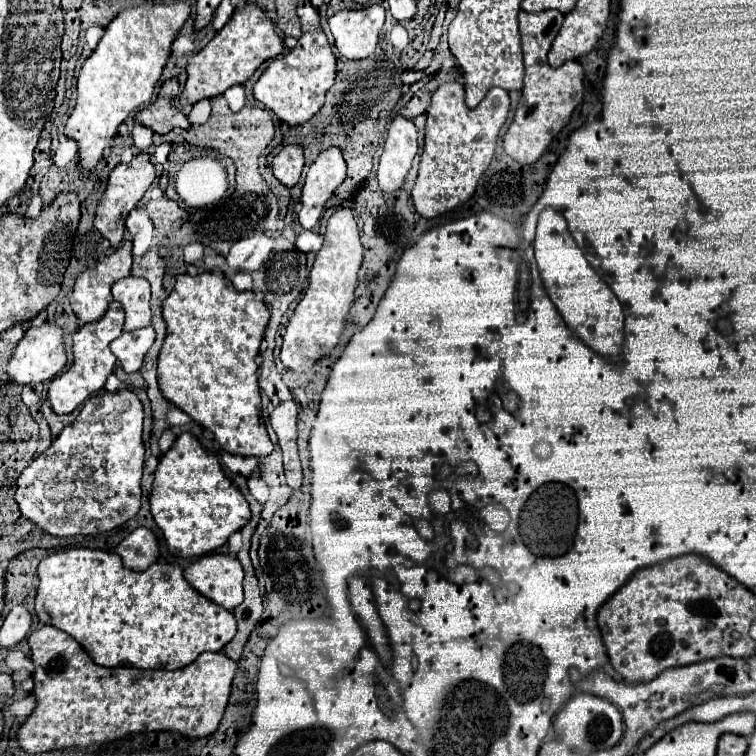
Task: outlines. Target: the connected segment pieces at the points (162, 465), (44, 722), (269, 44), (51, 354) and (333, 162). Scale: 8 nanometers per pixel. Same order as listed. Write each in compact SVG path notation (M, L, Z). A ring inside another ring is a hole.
M182 433L176 439L176 443L160 457L150 493L150 511L156 525L164 533L168 549L180 557L200 557L222 547L228 541L228 537L240 531L250 519L250 507L244 495L228 481L214 453L204 449L192 433Z
M44 625L28 637L32 661L34 661L34 697L38 707L26 719L18 731L18 743L28 753L46 753L66 747L86 747L90 743L106 743L120 739L128 733L142 731L172 731L190 739L212 735L224 715L232 679L236 673L236 661L220 653L202 653L194 663L176 671L144 671L134 667L104 669L98 667L82 645L68 633Z
M244 5L234 11L232 19L206 43L202 51L190 57L188 61L188 81L180 95L182 105L194 105L202 99L212 99L222 95L234 85L246 83L252 73L268 59L274 59L282 53L282 39L276 33L274 23L258 5Z
M42 323L40 327L30 325L28 331L24 331L24 337L18 341L16 351L8 363L8 373L12 379L12 385L38 385L44 381L54 379L60 371L64 371L66 367L66 349L64 349L64 341L62 341L62 329L56 323Z
M328 147L310 165L300 199L302 209L298 213L300 225L304 229L314 229L318 225L326 201L334 195L344 177L346 177L346 163L340 147Z

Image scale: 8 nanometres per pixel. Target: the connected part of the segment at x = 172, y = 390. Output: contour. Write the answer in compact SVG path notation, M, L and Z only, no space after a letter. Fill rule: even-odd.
M198 273L198 275L178 275L176 277L176 285L174 285L174 291L168 295L168 299L162 303L162 309L164 309L164 321L166 321L166 341L160 349L160 355L158 355L158 383L160 383L160 391L162 395L176 407L180 407L182 411L186 411L196 423L200 423L202 427L210 429L218 441L218 445L228 451L228 453L234 453L234 455L252 455L252 457L266 457L272 453L272 441L268 437L268 431L266 431L266 425L262 421L262 403L260 403L260 389L258 389L258 365L256 365L256 355L258 355L258 349L260 349L260 343L264 339L264 329L268 325L268 319L270 319L270 311L268 307L256 299L256 293L254 291L236 291L222 275L216 275L216 273Z

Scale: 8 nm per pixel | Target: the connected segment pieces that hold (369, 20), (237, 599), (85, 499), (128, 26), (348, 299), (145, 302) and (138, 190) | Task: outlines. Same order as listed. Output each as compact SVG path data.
M382 5L344 9L330 17L330 31L334 35L336 49L346 59L354 59L354 61L360 61L372 55L372 51L376 49L382 25L384 25Z
M206 555L188 565L184 577L198 593L228 611L242 603L244 571L232 555Z
M130 389L92 395L76 421L20 473L16 489L20 513L58 537L96 535L132 519L140 511L142 499L142 421L142 403Z
M154 1L124 9L106 27L98 47L80 69L76 107L64 127L64 135L78 143L78 165L82 171L90 171L102 159L104 149L110 145L118 133L118 125L126 121L130 111L150 101L156 81L170 57L172 41L188 17L190 3L186 1L170 5Z
M338 209L328 219L324 245L318 251L314 267L310 271L310 285L286 325L280 359L288 369L300 373L308 371L338 345L346 315L354 303L354 289L358 283L358 269L362 265L362 259L364 247L360 243L356 219L350 209Z
M128 275L116 281L112 297L122 303L126 311L124 331L136 331L150 325L150 285L142 277Z
M138 153L130 163L120 163L108 179L106 191L96 207L96 219L94 219L94 227L110 241L112 247L120 247L122 237L124 237L124 221L128 217L128 213L138 205L138 201L144 197L146 189L154 183L154 165L148 159L148 153Z

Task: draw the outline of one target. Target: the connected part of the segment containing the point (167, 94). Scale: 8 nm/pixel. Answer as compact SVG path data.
M168 79L162 85L156 101L136 113L136 117L134 117L136 123L140 123L140 125L144 125L160 135L164 135L176 127L190 129L188 117L180 109L176 109L176 105L174 105L174 97L178 95L178 91L180 91L178 81Z

